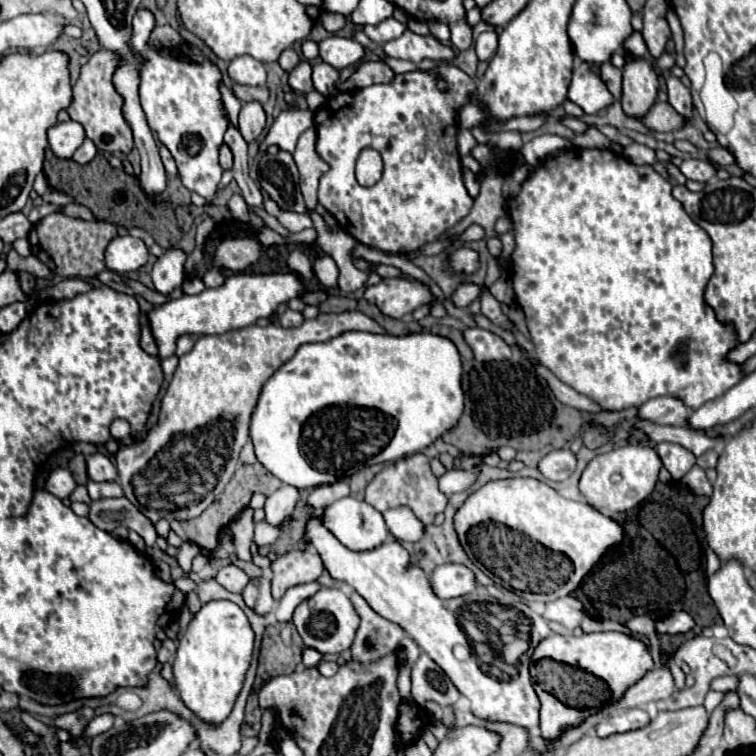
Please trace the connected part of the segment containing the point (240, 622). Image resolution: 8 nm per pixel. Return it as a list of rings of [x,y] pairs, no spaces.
[[[208,601],[194,613],[186,633],[178,641],[174,659],[174,685],[182,701],[204,721],[220,723],[232,711],[250,665],[254,633],[244,611],[232,601]]]

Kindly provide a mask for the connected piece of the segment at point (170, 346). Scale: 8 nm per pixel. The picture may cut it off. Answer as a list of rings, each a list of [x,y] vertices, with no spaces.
[[[274,273],[274,275],[232,275],[226,279],[222,287],[206,289],[198,295],[182,295],[180,299],[168,299],[164,305],[154,305],[148,311],[148,323],[154,335],[154,341],[158,345],[160,357],[170,357],[176,351],[176,341],[182,335],[194,333],[194,335],[214,335],[214,333],[226,333],[230,329],[242,329],[252,323],[256,323],[260,317],[270,317],[280,303],[290,301],[292,297],[298,297],[302,293],[302,281],[294,273]]]

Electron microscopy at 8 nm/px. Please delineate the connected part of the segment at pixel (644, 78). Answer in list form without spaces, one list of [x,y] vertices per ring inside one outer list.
[[[628,59],[624,67],[622,109],[628,117],[642,119],[656,103],[658,81],[652,71],[652,61],[654,59]]]

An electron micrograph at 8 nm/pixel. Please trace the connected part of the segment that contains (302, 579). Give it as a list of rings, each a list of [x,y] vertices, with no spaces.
[[[290,551],[272,561],[272,597],[278,601],[286,589],[316,581],[322,571],[322,559],[312,551]]]

